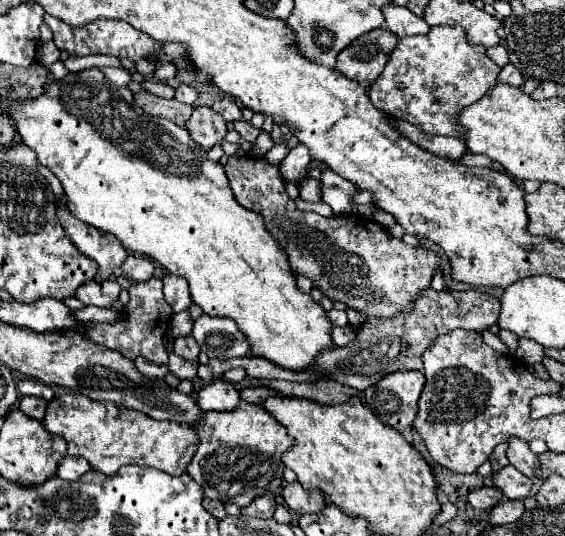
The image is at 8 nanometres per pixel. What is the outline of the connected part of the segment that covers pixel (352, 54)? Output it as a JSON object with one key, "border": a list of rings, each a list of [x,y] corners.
{"border":[[[375,29],[357,37],[337,55],[337,69],[359,85],[371,85],[383,71],[399,37],[389,29]]]}

